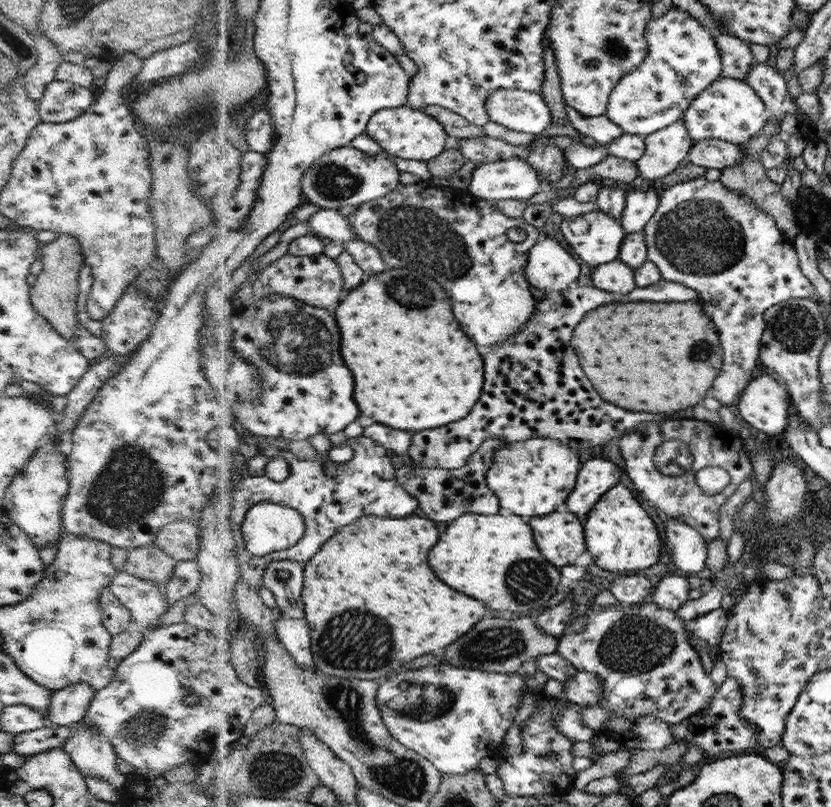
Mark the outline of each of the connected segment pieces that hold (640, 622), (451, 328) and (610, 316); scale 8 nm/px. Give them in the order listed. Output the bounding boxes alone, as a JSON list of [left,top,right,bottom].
[[557,601,718,736],[337,268,484,430],[571,300,724,412]]

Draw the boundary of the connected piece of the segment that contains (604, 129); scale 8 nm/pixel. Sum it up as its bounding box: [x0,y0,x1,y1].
[564,102,623,145]

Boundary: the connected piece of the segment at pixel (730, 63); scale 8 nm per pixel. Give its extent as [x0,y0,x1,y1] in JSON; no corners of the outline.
[717,34,756,80]

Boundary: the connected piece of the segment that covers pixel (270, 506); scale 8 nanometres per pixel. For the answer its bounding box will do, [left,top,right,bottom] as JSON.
[243,502,307,557]

